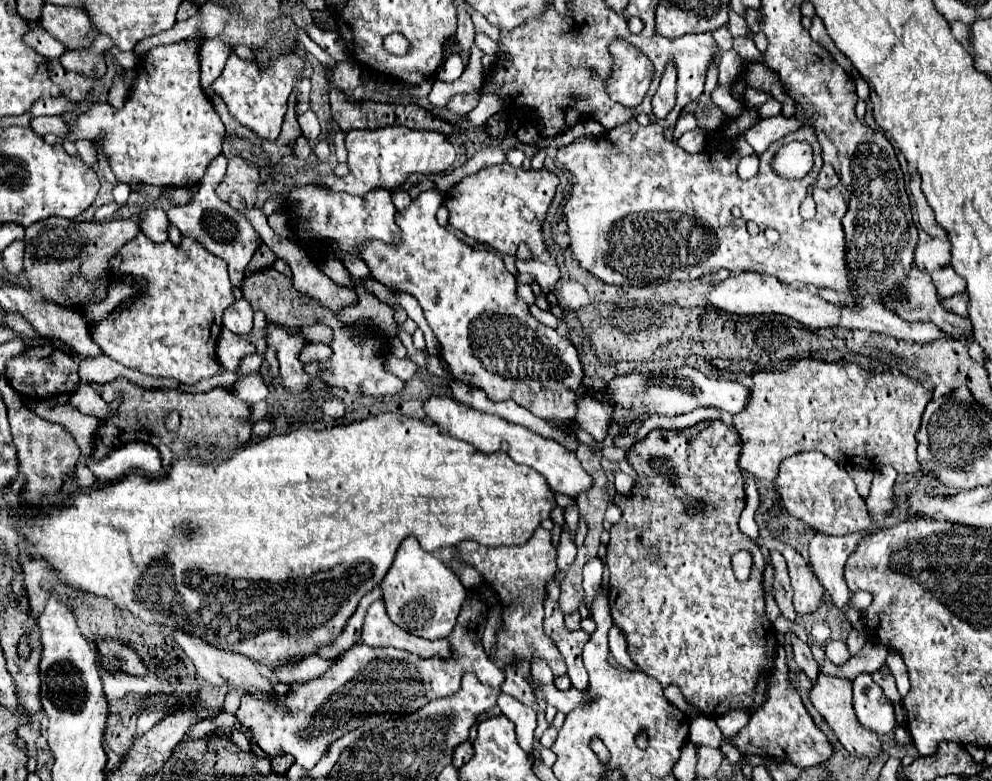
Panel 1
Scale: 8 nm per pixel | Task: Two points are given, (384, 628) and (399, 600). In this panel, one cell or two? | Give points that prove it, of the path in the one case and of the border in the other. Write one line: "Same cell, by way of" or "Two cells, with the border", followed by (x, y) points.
Two cells, with the border (382, 599), (391, 622), (405, 630), (405, 632), (419, 636), (419, 638), (426, 638), (427, 640), (448, 638)

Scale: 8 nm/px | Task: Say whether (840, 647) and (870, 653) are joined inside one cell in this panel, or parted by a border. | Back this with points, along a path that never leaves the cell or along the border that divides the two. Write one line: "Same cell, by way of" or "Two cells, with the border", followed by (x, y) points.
Two cells, with the border (823, 645), (827, 658), (830, 658), (833, 664), (843, 665), (852, 658), (852, 655)

